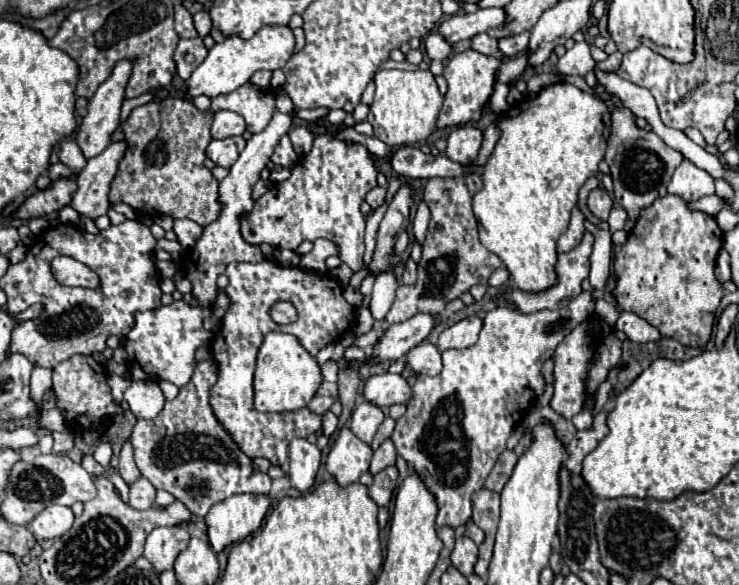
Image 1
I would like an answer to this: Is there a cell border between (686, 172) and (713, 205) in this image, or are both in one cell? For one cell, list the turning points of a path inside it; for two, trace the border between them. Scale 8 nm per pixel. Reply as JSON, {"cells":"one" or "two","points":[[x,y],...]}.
{"cells":"two","points":[[688,202],[696,201],[702,199],[703,197],[715,194]]}

